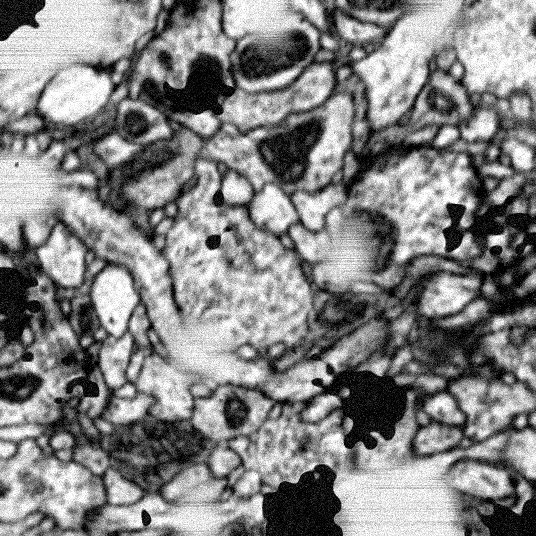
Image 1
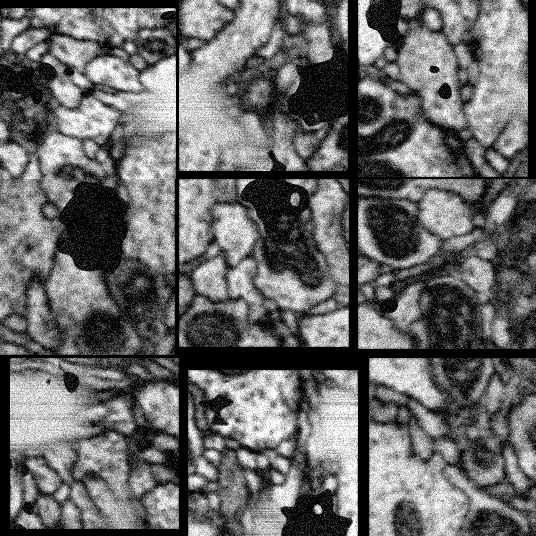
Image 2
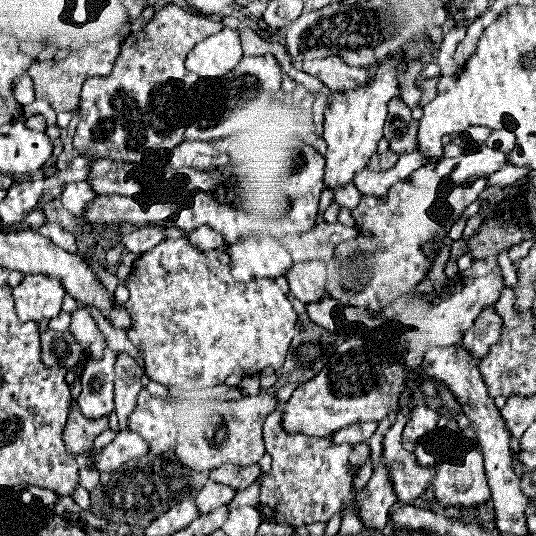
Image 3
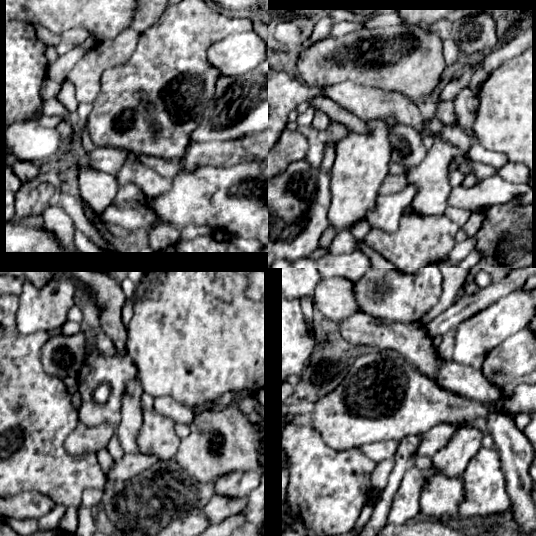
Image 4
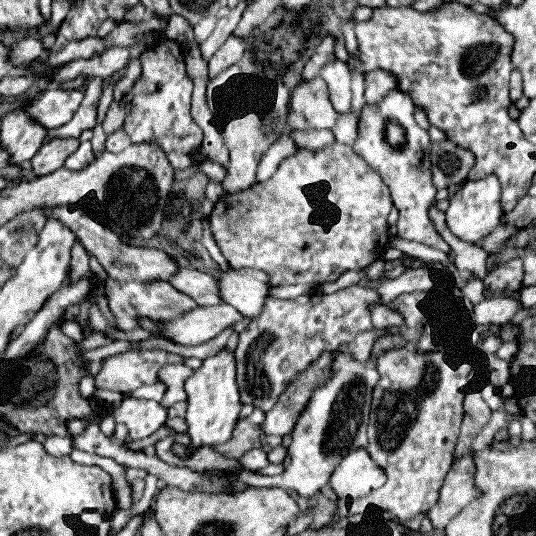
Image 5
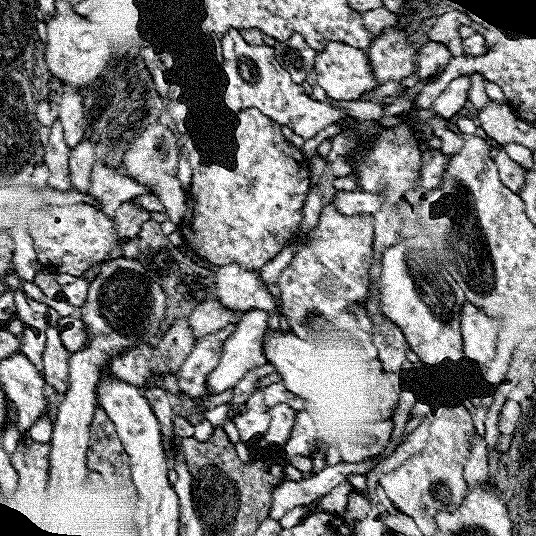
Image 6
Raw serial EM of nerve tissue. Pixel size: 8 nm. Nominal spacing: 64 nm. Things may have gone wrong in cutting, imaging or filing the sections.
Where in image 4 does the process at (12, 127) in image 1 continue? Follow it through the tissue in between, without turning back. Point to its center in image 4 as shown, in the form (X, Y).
(26, 172)

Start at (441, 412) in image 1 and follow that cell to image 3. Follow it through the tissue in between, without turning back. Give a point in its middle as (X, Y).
(423, 420)

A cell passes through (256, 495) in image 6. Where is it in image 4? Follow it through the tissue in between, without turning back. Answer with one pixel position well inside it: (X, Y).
(514, 237)

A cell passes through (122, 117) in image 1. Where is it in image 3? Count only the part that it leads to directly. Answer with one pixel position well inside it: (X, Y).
(107, 176)

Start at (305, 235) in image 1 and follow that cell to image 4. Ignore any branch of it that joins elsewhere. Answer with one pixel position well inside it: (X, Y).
(335, 298)

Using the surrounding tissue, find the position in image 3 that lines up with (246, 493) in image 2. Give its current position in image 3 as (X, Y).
(498, 219)

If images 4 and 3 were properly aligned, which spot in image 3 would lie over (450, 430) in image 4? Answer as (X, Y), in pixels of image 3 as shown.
(432, 412)

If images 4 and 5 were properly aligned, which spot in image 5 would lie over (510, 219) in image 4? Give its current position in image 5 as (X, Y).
(48, 402)

